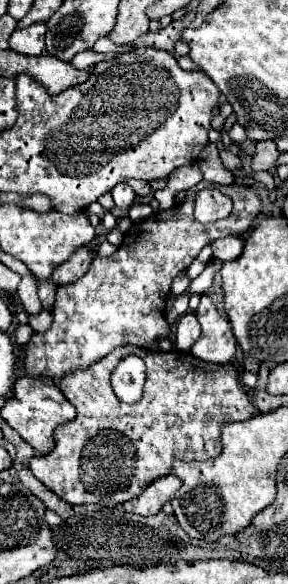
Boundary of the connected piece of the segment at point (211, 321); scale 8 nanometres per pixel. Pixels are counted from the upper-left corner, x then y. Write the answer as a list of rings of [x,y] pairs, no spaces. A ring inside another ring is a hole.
[[[201,294],[197,318],[203,332],[201,338],[195,342],[195,346],[191,348],[191,354],[205,362],[215,362],[215,364],[231,362],[237,350],[237,340],[231,332],[229,320],[217,312],[217,308],[213,306],[207,294]]]

